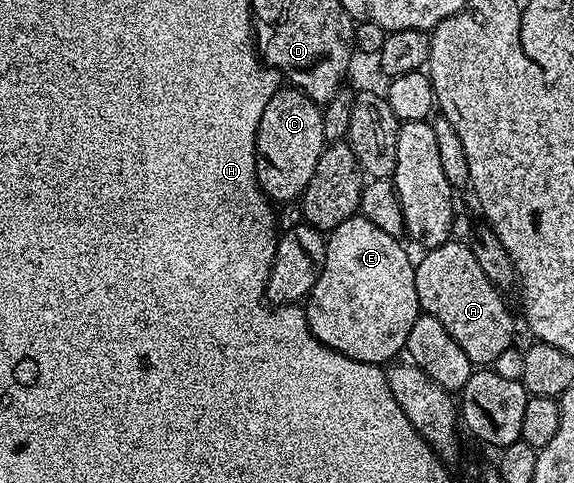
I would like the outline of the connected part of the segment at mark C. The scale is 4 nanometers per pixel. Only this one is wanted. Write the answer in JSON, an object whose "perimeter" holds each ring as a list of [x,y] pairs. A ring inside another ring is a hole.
{"perimeter":[[[280,88],[268,100],[264,108],[264,116],[260,116],[260,128],[256,128],[256,156],[258,157],[258,187],[264,191],[271,203],[281,204],[301,199],[308,188],[308,180],[312,180],[312,172],[316,172],[316,160],[320,160],[322,151],[328,143],[324,136],[323,107],[314,102],[303,90]]]}

